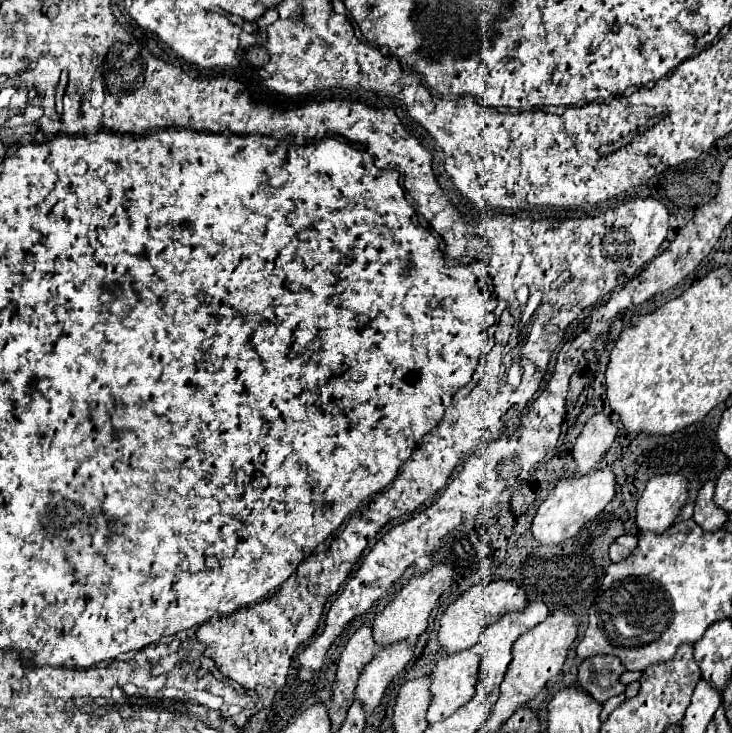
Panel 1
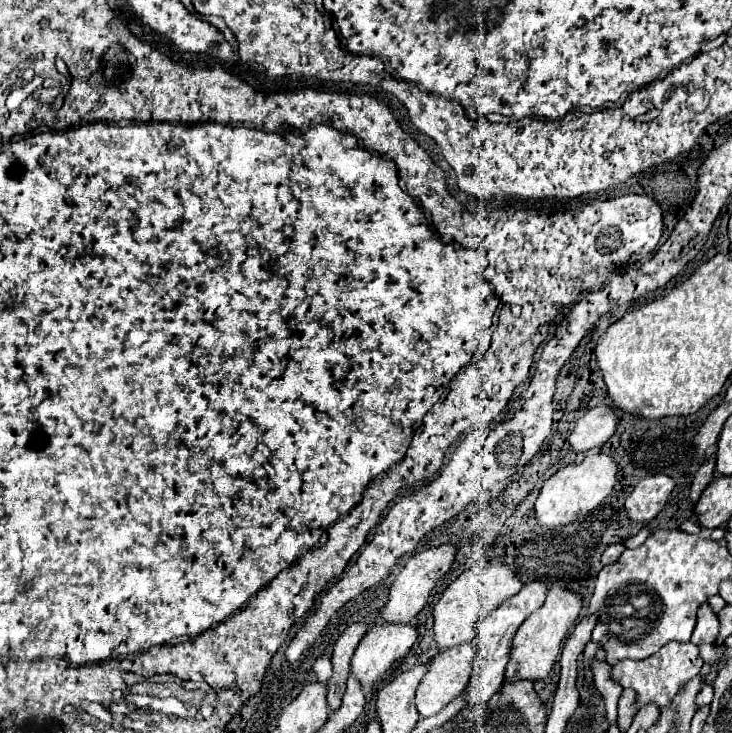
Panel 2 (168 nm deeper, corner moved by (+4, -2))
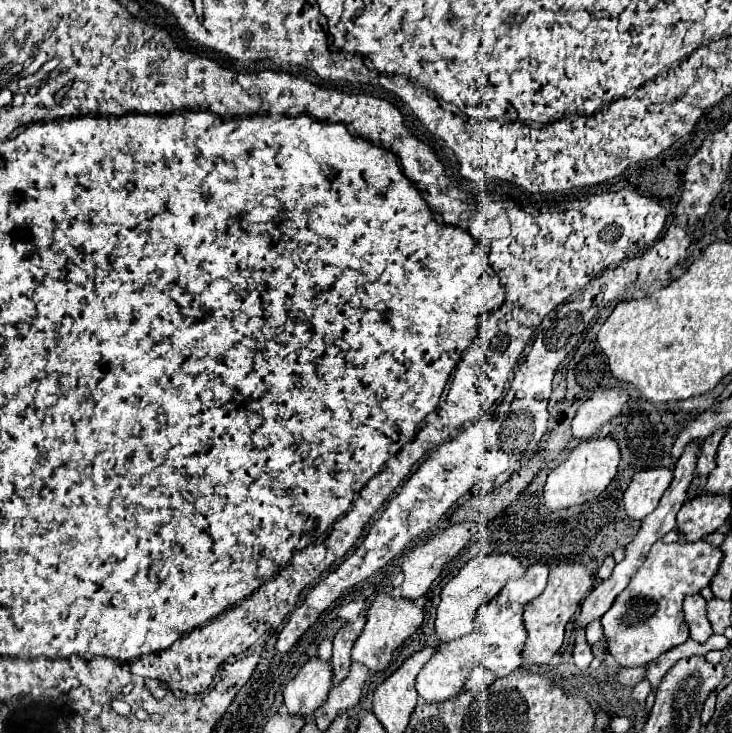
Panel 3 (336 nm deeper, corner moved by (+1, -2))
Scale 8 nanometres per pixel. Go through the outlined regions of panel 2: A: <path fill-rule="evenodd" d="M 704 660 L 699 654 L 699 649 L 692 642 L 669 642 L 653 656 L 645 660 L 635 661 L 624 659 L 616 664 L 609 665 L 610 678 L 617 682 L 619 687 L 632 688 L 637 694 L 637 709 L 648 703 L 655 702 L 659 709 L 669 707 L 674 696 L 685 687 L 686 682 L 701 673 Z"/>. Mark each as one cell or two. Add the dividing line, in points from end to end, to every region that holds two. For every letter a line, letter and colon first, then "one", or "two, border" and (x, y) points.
A: one

